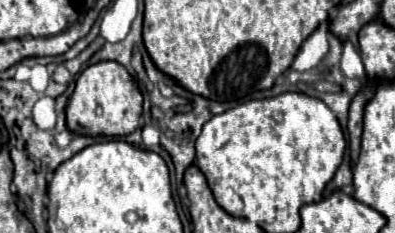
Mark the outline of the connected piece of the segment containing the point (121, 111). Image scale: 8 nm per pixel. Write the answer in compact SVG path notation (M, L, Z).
M102 61L82 71L66 107L66 127L78 135L78 125L90 137L126 137L138 129L142 115L142 93L130 73L114 61Z

